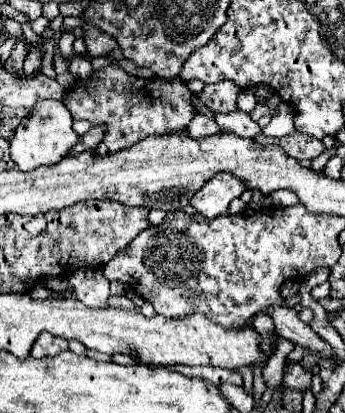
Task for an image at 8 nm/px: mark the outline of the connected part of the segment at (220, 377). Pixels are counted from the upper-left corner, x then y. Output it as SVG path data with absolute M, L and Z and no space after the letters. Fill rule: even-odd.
M179 365L179 367L169 367L173 371L179 371L183 375L189 377L203 377L209 383L221 385L221 383L233 383L233 385L243 385L243 377L239 371L233 369L217 369L217 367L187 367L187 365Z

